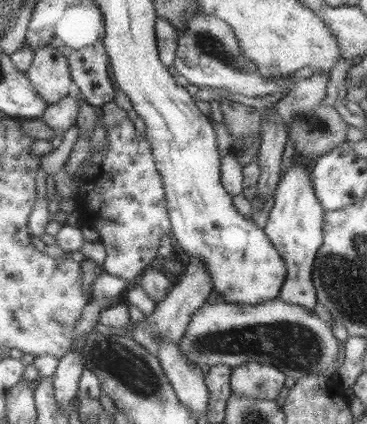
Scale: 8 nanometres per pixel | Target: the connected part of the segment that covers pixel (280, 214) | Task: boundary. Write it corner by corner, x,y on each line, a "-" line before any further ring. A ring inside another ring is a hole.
293,159
286,171
280,174
273,193
273,205
263,229
286,268
278,299
286,305
295,305
309,312
314,312
317,301
312,268
316,251
322,243
323,213
324,209
311,189
311,171

